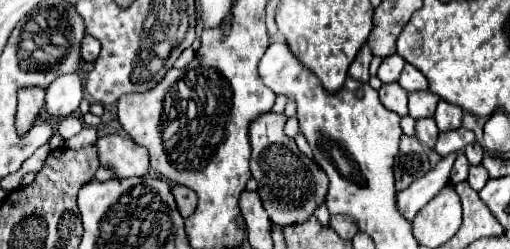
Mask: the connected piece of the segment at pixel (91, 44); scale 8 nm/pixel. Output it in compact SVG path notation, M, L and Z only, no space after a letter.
M86 36L86 38L82 40L82 50L80 50L80 54L82 54L82 60L94 62L96 56L100 54L100 42L98 42L94 36Z

